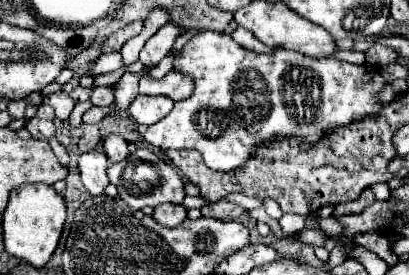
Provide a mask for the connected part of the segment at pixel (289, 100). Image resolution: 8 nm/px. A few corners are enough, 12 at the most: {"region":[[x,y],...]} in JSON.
{"region":[[201,32],[143,138],[217,172],[383,108],[379,68]]}

